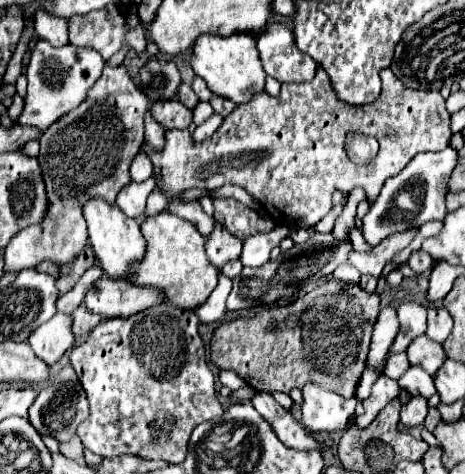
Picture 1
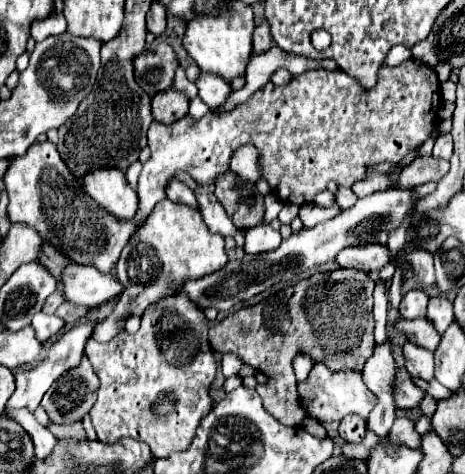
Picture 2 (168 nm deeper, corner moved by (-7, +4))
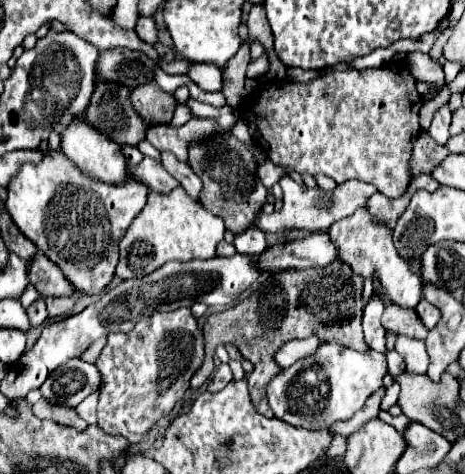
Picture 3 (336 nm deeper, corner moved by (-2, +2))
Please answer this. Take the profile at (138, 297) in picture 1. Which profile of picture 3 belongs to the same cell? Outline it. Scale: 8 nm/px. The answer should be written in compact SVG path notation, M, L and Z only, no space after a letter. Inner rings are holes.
M37 251L35 261L29 265L29 281L43 297L79 297L81 293L71 285L71 281L59 271L59 267Z

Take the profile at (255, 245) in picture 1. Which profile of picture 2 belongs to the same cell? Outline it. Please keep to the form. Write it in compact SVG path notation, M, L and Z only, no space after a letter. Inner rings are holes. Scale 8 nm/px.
M260 225L254 227L246 233L246 243L244 251L246 253L262 253L262 251L272 251L282 243L280 231L272 229L270 225Z

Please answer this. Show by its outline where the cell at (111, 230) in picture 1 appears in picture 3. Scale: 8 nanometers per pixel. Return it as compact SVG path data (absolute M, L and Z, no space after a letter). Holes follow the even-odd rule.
M77 117L65 131L63 131L61 149L67 155L69 161L77 165L77 169L83 173L83 177L101 181L105 185L123 185L127 181L127 161L117 145L113 145L111 139L107 139L97 129L91 129L81 117Z

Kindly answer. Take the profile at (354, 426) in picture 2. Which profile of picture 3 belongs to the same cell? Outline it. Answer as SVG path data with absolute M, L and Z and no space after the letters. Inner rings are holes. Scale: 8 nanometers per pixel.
M335 435L333 443L331 443L329 451L327 451L327 457L343 457L345 451L347 451L347 437Z

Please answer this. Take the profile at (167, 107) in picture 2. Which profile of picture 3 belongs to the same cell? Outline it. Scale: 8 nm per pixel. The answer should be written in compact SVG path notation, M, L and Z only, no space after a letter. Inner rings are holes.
M145 85L133 91L131 103L135 111L143 117L147 125L165 125L173 119L177 101L171 93L159 89L157 85Z

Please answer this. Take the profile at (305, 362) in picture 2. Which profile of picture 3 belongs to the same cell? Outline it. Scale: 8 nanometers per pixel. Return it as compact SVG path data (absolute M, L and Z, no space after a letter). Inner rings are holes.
M309 337L309 339L295 339L295 341L289 341L285 343L277 353L275 353L275 361L287 369L291 367L295 361L315 353L317 349L322 344L322 341L319 341L317 337Z

